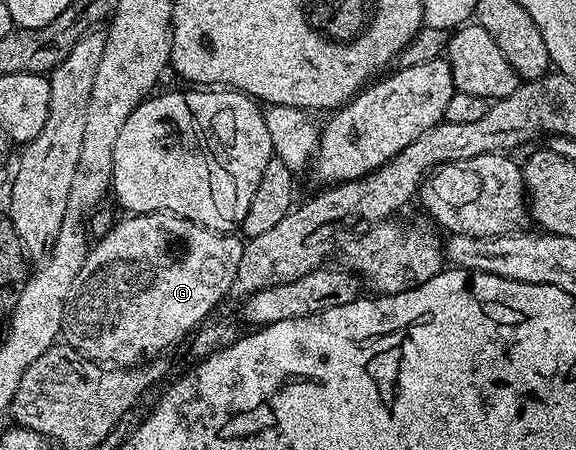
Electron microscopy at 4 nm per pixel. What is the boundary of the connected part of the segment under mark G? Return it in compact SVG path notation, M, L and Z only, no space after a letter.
M153 211L152 213L144 213L143 215L130 213L122 218L126 219L120 220L119 223L117 220L99 238L103 239L99 243L95 242L91 246L89 253L86 254L86 260L76 277L74 290L71 291L70 299L66 302L66 312L62 318L61 338L64 340L65 346L75 347L87 359L93 359L102 365L138 365L147 357L154 357L162 353L165 347L172 346L177 339L184 338L183 340L185 340L195 328L211 318L212 312L210 310L226 294L228 296L231 294L234 278L236 277L236 269L240 265L240 257L242 256L243 240L237 234L213 231L207 227L202 227L196 221L188 221L184 217L174 215L171 211Z

